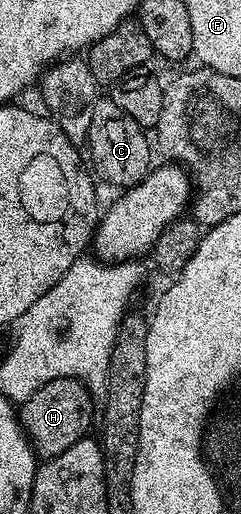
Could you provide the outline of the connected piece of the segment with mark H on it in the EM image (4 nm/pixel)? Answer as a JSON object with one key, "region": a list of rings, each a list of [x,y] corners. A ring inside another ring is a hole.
{"region":[[[62,376],[53,382],[45,382],[41,390],[22,401],[17,415],[36,457],[50,458],[61,454],[61,450],[69,450],[69,446],[90,433],[87,431],[91,428],[91,419],[97,416],[97,404],[81,380],[74,376]]]}

